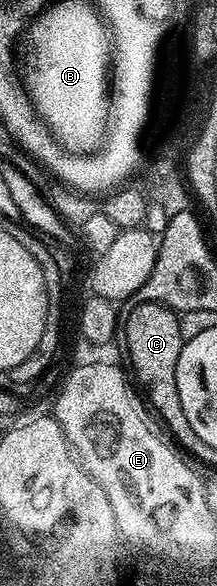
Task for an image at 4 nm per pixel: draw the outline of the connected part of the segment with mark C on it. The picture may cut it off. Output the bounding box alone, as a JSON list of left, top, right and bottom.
[123,302,184,390]

